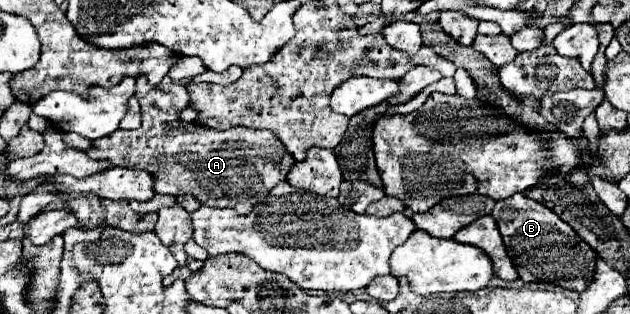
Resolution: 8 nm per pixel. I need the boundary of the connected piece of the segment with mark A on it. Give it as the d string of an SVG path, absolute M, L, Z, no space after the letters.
M138 76L136 78L136 98L140 102L140 110L142 110L142 126L138 130L121 130L118 128L112 134L98 138L92 142L90 150L86 154L90 154L90 158L98 160L98 158L108 158L114 166L124 166L124 168L136 168L136 170L146 170L150 174L154 174L154 186L156 186L156 194L172 194L172 196L180 196L180 194L190 194L194 198L208 198L208 200L198 200L200 204L206 204L206 206L214 206L214 208L234 208L238 210L240 214L250 214L252 208L256 204L260 204L266 194L286 178L290 166L294 164L294 158L288 156L286 148L278 142L278 138L268 132L268 130L250 130L250 128L244 128L244 126L236 126L236 128L228 128L228 130L214 130L214 128L208 128L208 126L200 126L200 124L194 124L194 122L182 122L180 116L178 116L178 110L182 112L184 108L190 106L190 96L188 96L188 90L182 86L182 84L174 84L174 82L162 82L158 86L152 86L148 84L146 76Z

